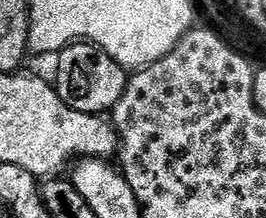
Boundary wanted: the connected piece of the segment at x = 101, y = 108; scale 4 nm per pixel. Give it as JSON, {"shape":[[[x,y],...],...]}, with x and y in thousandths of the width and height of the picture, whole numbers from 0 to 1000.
{"shape":[[[305,188],[267,197],[222,239],[211,289],[211,422],[263,482],[263,500],[293,500],[308,518],[372,528],[417,514],[444,482],[459,427],[481,399],[485,330],[444,280],[417,271],[380,216],[357,197]]]}

